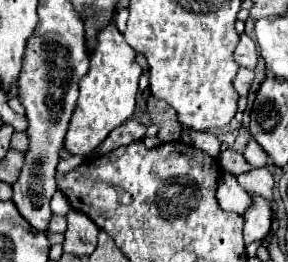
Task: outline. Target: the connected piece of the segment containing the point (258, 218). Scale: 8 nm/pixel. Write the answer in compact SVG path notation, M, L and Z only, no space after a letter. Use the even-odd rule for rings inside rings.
M253 197L253 207L243 213L245 217L245 229L243 229L243 235L245 235L245 243L255 243L255 241L263 241L269 231L271 231L271 207L269 203L263 199L263 197Z

